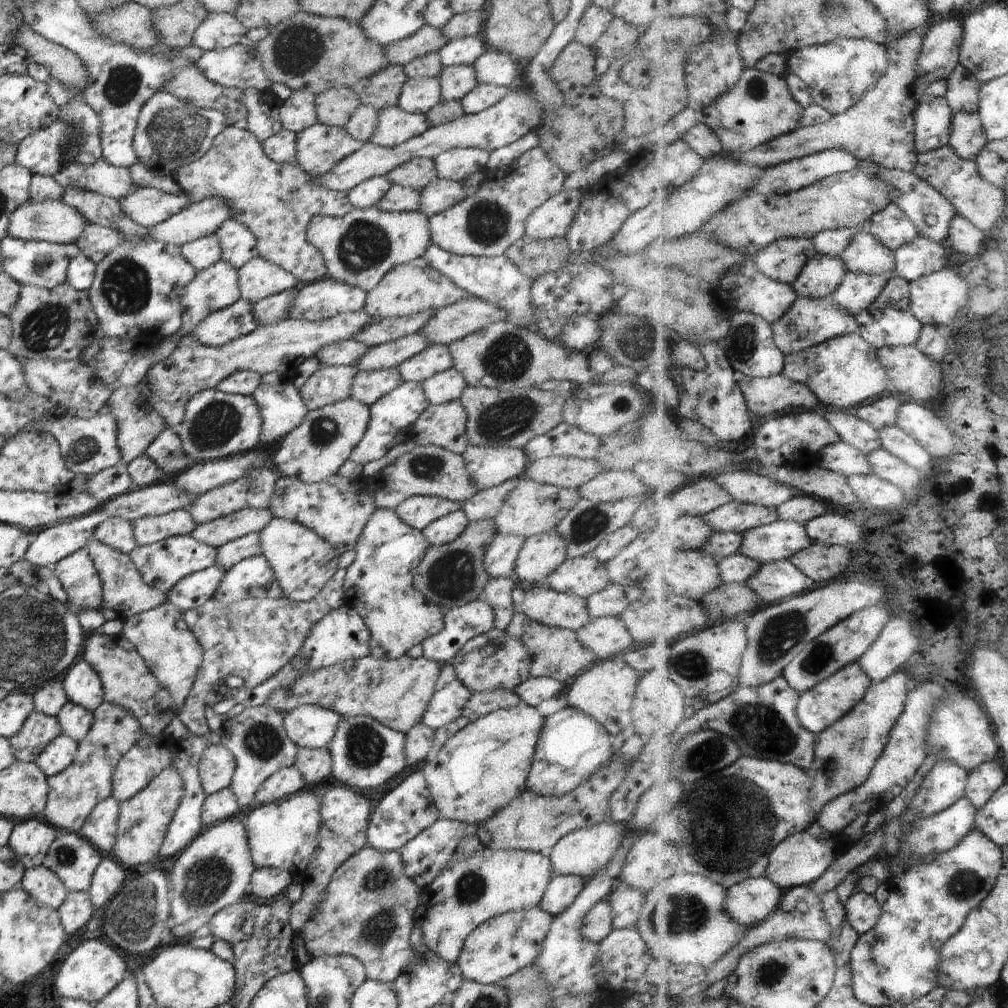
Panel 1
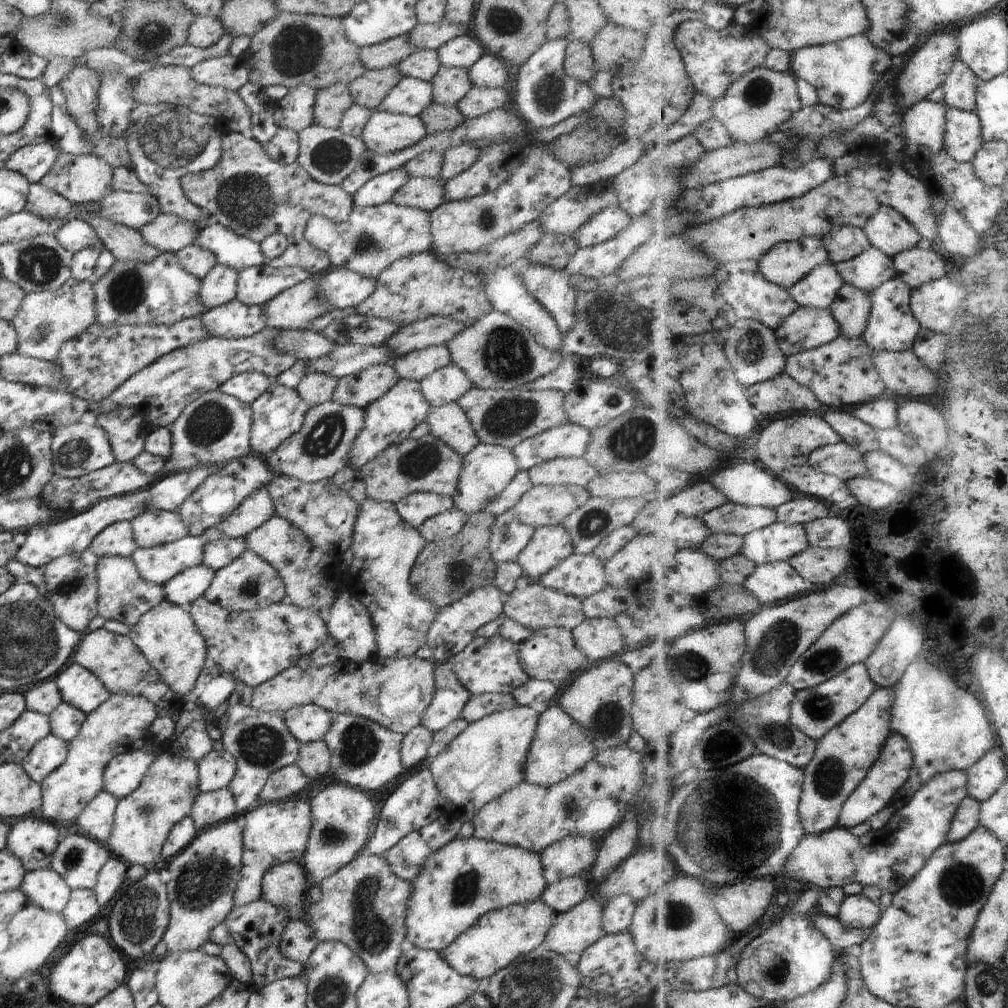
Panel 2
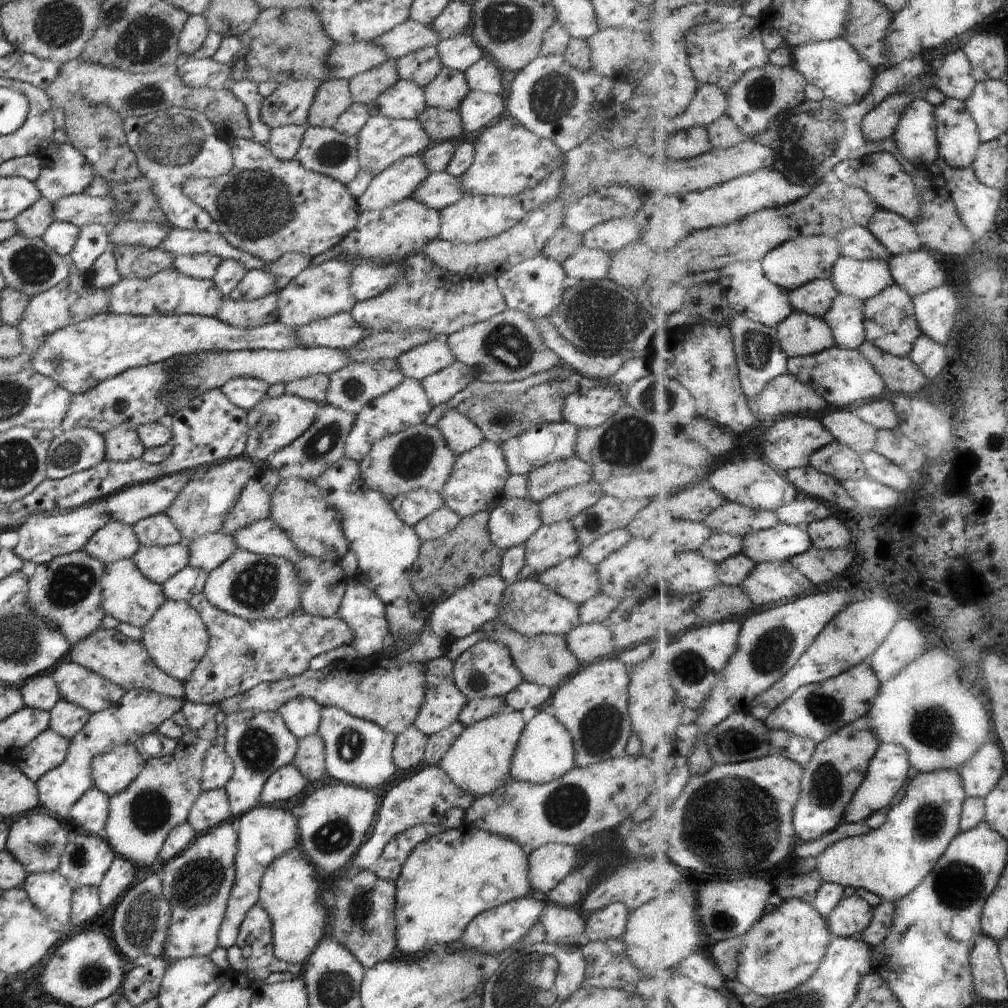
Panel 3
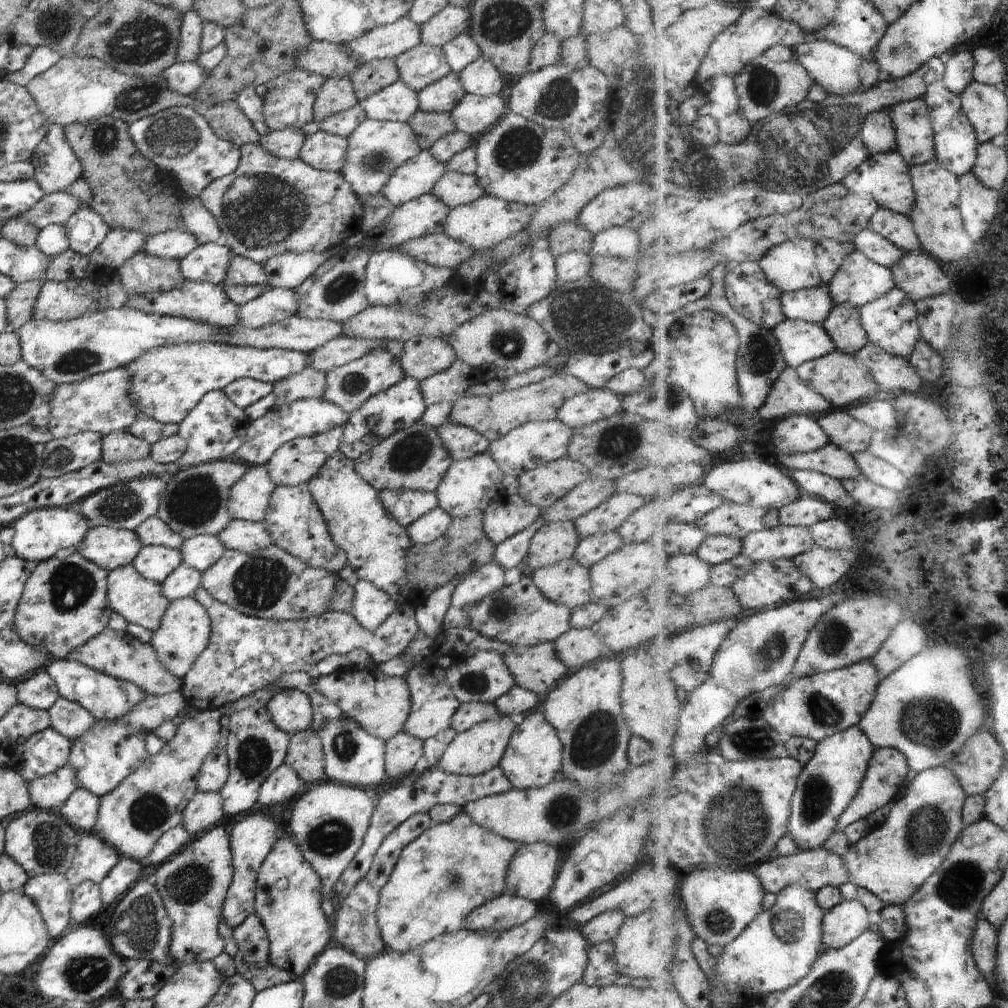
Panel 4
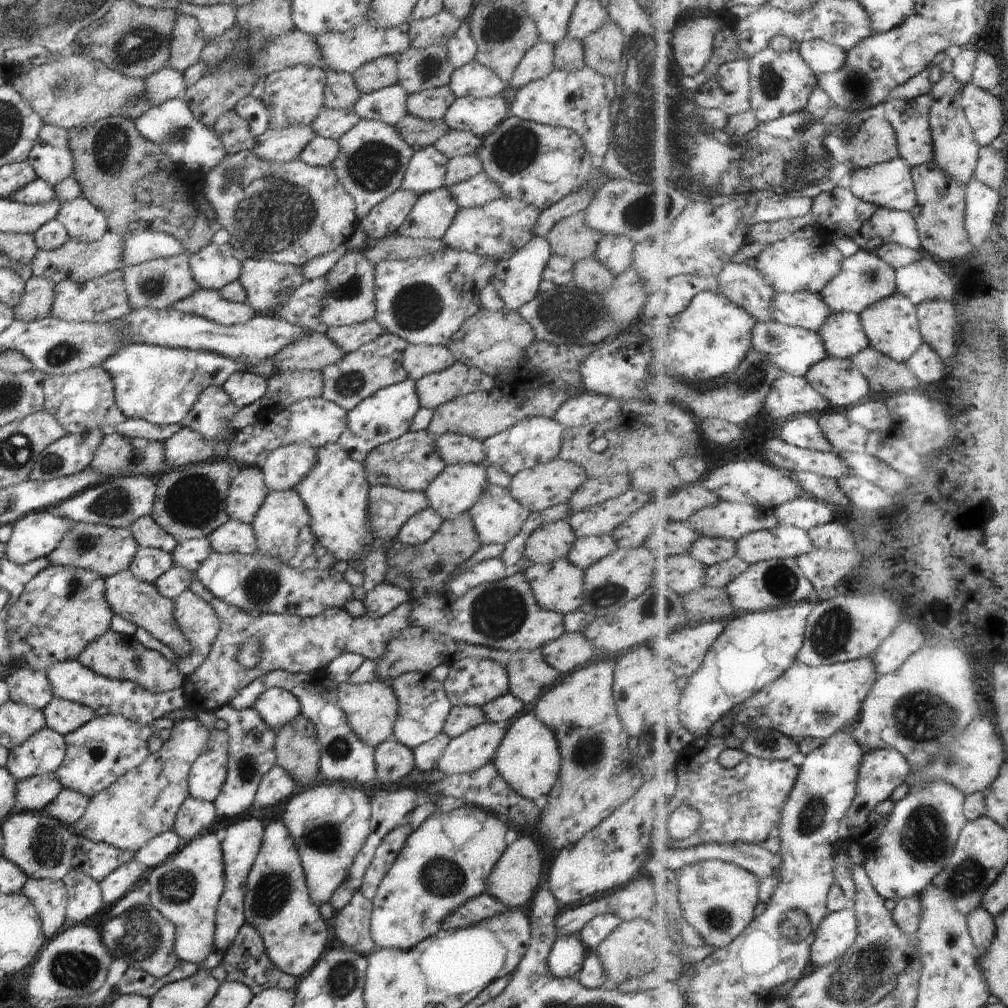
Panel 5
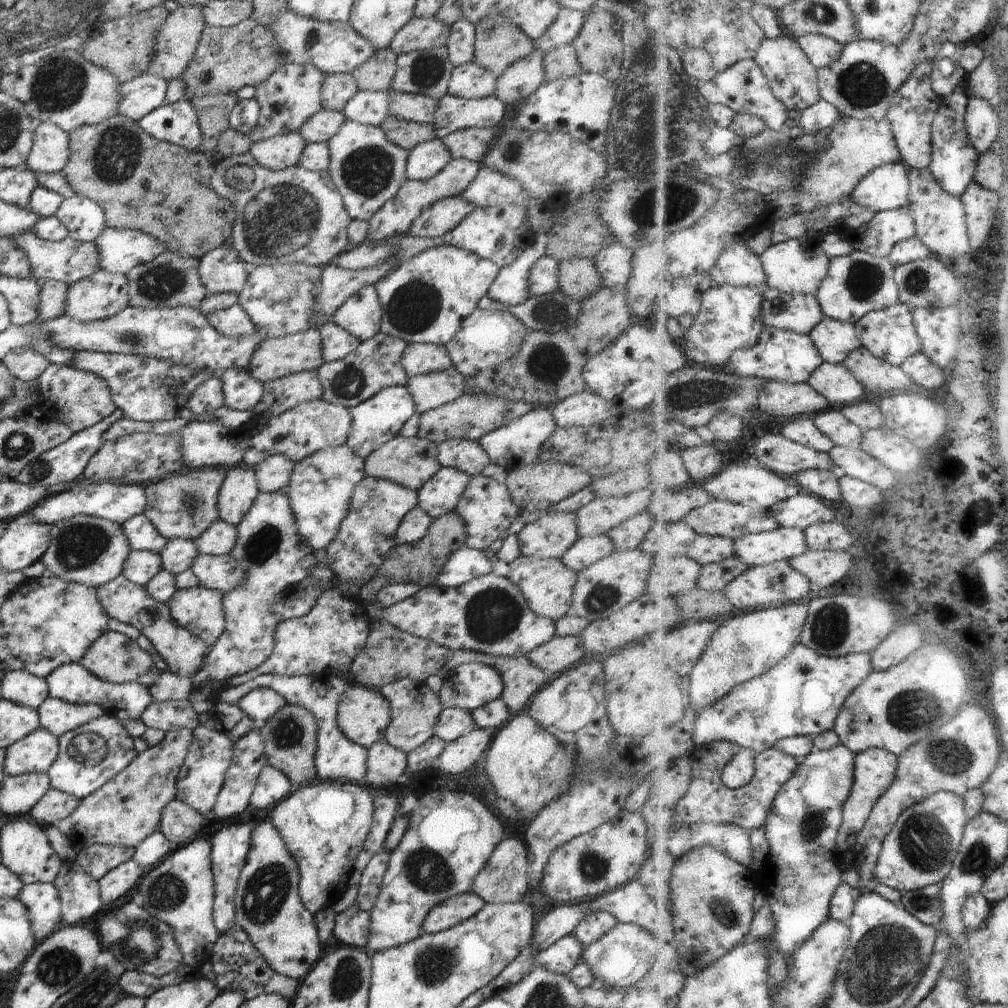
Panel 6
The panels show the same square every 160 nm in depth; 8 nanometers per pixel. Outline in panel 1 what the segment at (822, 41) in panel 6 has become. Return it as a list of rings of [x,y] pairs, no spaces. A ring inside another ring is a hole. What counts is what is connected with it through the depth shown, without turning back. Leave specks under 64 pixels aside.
[[[862,39],[838,40],[834,44],[798,50],[794,56],[790,56],[788,68],[808,82],[816,104],[837,115],[862,102],[865,94],[884,78],[891,63],[888,48],[878,42]]]

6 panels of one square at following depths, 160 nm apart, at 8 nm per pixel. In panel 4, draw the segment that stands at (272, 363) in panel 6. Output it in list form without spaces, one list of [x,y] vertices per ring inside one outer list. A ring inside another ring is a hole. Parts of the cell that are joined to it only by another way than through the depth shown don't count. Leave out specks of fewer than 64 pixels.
[[[338,336],[338,339],[330,340],[328,344],[312,350],[308,353],[310,367],[322,373],[329,372],[332,368],[339,368],[366,356],[368,352],[384,349],[382,340],[365,340],[364,338],[351,338],[349,336]]]

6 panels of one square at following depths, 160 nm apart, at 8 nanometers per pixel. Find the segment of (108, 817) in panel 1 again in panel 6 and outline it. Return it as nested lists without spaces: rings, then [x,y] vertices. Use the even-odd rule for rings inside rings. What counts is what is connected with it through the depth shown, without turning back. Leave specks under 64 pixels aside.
[[[50,789],[38,800],[38,804],[34,804],[28,817],[42,826],[55,825],[60,820],[66,820],[78,808],[78,804],[78,798],[57,789]]]

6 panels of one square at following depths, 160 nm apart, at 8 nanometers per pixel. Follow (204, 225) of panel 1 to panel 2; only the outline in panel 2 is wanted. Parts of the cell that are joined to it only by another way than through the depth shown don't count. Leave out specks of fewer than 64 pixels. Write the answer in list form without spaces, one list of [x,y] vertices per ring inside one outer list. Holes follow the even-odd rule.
[[[160,212],[154,220],[138,229],[143,239],[162,253],[177,253],[193,244],[198,229],[177,216]]]

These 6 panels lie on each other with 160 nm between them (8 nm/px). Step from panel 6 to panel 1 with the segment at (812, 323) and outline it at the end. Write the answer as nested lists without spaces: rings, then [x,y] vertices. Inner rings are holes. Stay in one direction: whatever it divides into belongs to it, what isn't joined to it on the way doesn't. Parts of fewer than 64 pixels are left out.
[[[818,254],[809,262],[805,266],[806,272],[802,272],[802,280],[797,280],[792,285],[804,297],[824,298],[834,294],[845,282],[845,276],[850,271],[842,257],[832,258]]]

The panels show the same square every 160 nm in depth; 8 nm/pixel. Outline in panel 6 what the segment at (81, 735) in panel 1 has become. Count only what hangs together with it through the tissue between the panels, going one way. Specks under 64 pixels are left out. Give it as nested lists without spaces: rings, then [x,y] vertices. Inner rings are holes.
[[[51,697],[37,709],[37,712],[41,728],[50,730],[56,737],[89,724],[105,714],[101,707],[95,705],[69,704]]]

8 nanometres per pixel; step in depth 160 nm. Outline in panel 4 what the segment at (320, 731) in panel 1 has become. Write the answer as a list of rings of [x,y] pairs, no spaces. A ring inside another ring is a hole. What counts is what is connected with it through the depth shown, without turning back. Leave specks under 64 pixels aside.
[[[283,689],[265,706],[272,722],[283,732],[292,736],[310,729],[314,710],[310,698],[295,689]]]

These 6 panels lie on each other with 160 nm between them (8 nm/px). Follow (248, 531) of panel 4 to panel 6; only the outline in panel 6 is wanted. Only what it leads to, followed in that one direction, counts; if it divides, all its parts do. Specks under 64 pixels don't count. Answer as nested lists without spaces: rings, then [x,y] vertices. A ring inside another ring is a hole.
[[[218,520],[193,542],[200,554],[231,555],[232,548],[238,541],[239,528],[224,520]]]

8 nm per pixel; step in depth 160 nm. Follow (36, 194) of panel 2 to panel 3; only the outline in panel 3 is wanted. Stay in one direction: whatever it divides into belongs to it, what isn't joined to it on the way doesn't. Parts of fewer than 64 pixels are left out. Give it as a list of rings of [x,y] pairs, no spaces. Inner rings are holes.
[[[41,196],[27,210],[24,210],[13,222],[23,236],[42,237],[54,222],[54,206],[48,198]]]

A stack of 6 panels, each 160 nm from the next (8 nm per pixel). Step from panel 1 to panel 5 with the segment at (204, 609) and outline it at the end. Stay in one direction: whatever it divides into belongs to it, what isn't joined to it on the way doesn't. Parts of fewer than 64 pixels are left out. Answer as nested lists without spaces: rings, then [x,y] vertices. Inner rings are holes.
[[[194,576],[189,589],[208,601],[220,620],[220,630],[212,643],[206,660],[190,675],[184,678],[181,686],[185,696],[185,706],[194,713],[217,711],[221,706],[248,686],[254,679],[272,671],[289,673],[311,673],[324,670],[330,662],[340,656],[354,654],[369,661],[375,661],[386,650],[387,640],[409,624],[410,602],[400,605],[392,612],[377,619],[370,619],[366,614],[353,617],[346,609],[326,608],[323,613],[312,617],[298,615],[253,614],[244,612],[219,598],[216,598]],[[250,637],[259,640],[262,660],[254,668],[243,667],[235,654],[241,644]]]

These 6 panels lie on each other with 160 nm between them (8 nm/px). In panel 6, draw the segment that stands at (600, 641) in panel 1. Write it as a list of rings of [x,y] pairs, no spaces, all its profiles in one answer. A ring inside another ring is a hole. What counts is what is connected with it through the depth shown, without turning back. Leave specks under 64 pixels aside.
[[[556,636],[546,644],[532,650],[527,658],[548,676],[555,677],[568,671],[568,668],[576,664],[586,653],[581,637]]]

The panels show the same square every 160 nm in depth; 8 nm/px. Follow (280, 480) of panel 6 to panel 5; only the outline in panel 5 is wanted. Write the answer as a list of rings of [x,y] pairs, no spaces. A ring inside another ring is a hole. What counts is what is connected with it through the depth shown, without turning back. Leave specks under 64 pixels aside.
[[[306,443],[273,450],[260,468],[264,484],[270,491],[293,489],[314,466],[316,451]]]

